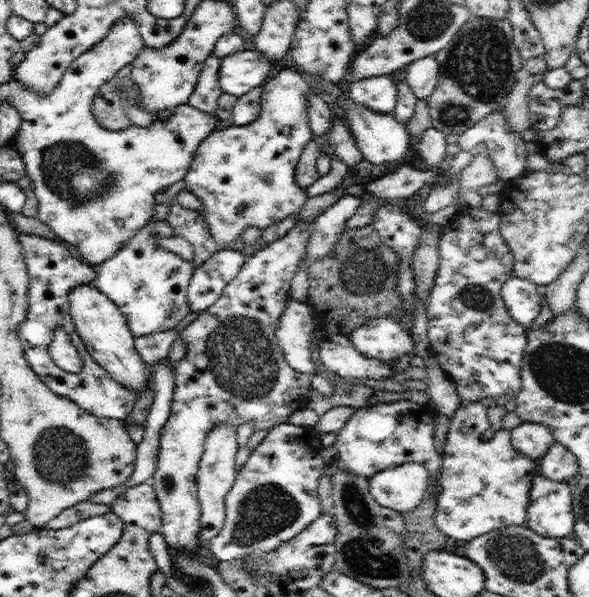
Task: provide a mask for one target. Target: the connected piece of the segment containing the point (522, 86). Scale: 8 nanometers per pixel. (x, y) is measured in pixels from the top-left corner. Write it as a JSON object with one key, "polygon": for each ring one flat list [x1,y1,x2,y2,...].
{"polygon":[[546,71,535,75,529,75,527,82,516,82,513,85,510,94,501,107,504,109,506,117,508,117,508,125,510,125,512,131,521,133,532,127,526,98,528,98,529,87,534,86,536,82,542,81,544,74,546,74]]}

